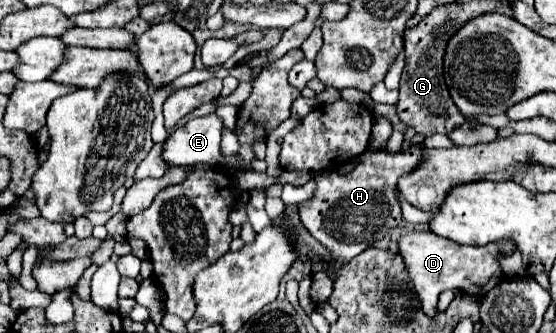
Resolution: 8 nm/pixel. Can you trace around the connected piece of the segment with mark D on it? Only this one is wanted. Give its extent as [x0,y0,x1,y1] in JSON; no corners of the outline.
[399,231,513,317]

